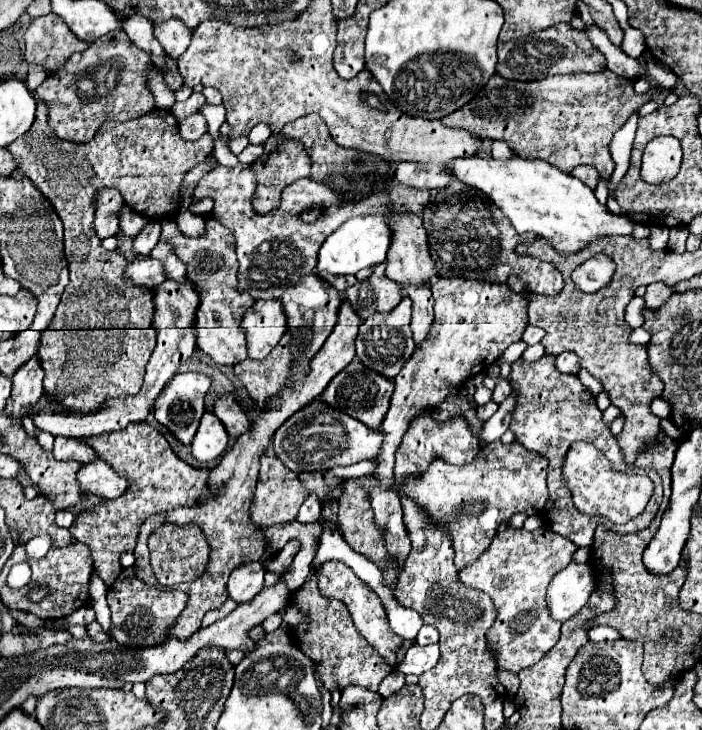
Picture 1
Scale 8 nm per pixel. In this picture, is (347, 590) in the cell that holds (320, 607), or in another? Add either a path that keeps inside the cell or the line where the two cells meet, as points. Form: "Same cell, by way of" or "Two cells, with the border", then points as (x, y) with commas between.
Two cells, with the border (317, 572), (319, 576), (317, 587), (320, 594), (326, 598), (343, 602), (348, 608), (354, 625), (361, 636), (386, 660)

